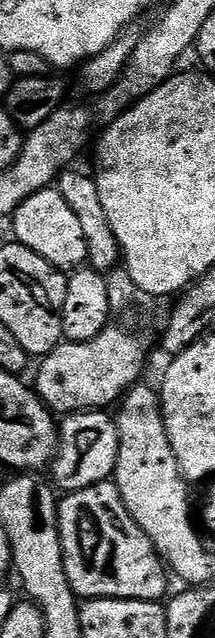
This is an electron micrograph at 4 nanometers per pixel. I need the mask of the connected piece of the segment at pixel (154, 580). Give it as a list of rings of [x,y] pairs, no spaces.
[[[116,481],[100,482],[91,488],[66,493],[60,499],[57,519],[67,580],[73,591],[77,593],[78,599],[130,598],[144,602],[161,602],[166,597],[165,589],[169,586],[168,580],[165,579],[167,567],[151,544],[147,532],[143,532],[143,528],[139,528],[139,524],[131,520],[131,512],[127,512],[119,496]]]

